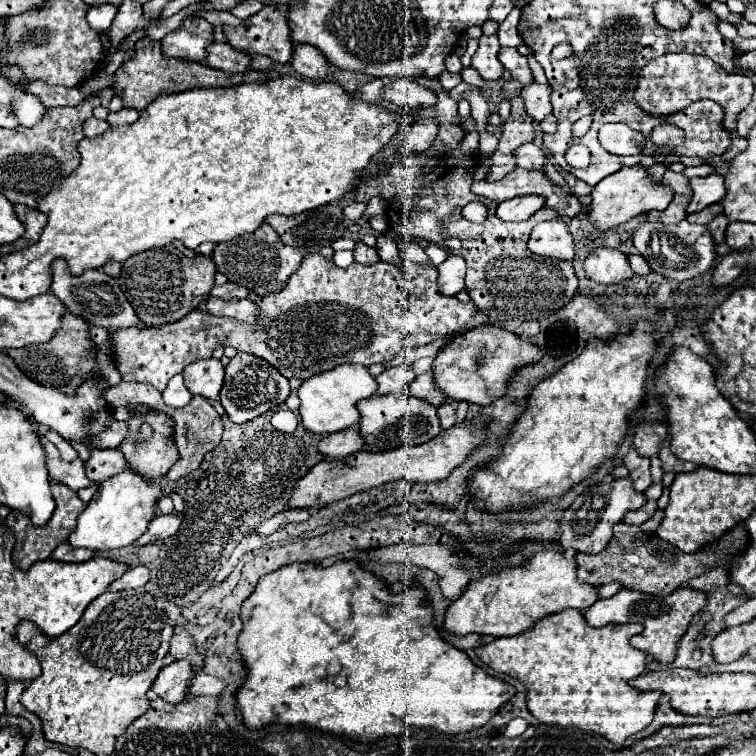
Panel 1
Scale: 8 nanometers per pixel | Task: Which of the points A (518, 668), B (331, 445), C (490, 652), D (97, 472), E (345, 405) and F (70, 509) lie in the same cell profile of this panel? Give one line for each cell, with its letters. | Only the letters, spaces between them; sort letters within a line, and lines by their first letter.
A C
B
D
E
F

